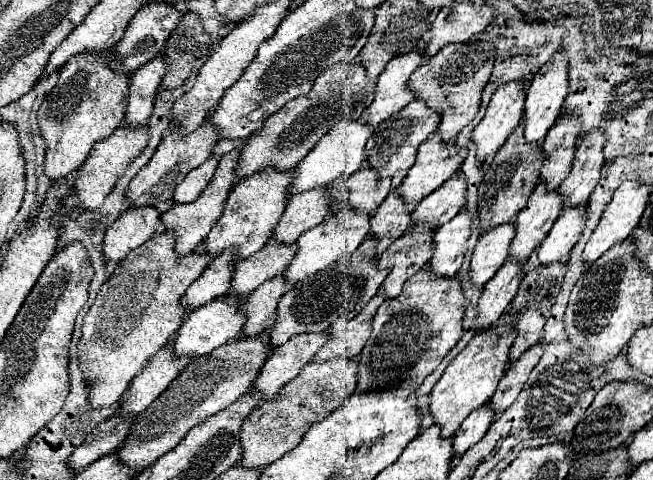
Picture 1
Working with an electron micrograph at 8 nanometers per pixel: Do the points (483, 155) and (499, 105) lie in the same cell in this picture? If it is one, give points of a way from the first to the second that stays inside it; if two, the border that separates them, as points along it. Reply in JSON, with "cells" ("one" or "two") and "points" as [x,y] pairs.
{"cells":"one","points":[[491,130]]}

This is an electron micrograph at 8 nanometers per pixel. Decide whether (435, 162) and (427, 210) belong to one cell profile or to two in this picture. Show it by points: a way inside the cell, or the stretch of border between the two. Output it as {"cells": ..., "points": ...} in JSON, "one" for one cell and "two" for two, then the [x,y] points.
{"cells":"two","points":[[417,205],[420,204],[420,201],[424,200],[424,197],[436,192],[440,185],[443,185],[454,173],[460,170]]}

